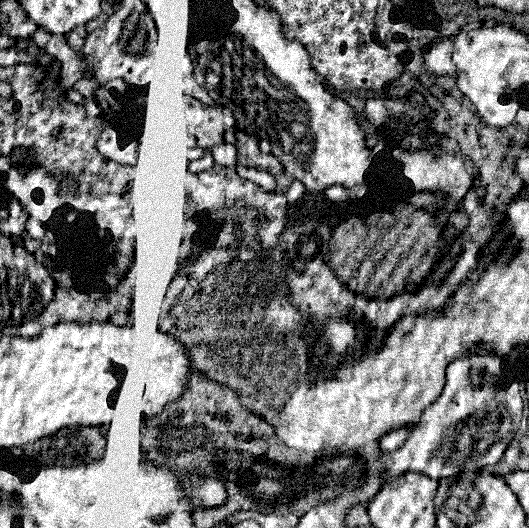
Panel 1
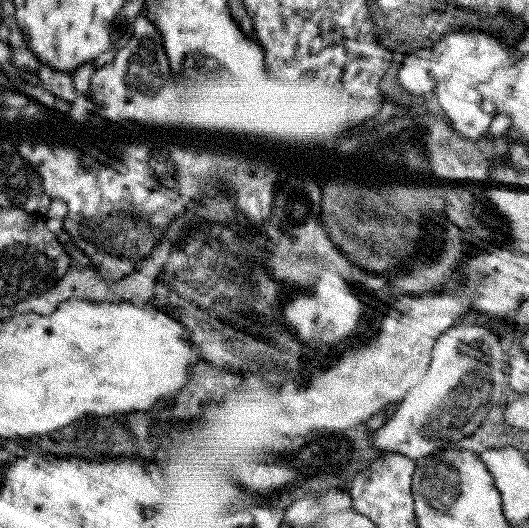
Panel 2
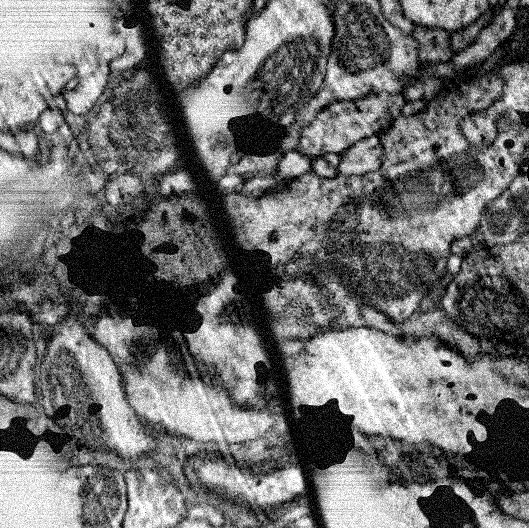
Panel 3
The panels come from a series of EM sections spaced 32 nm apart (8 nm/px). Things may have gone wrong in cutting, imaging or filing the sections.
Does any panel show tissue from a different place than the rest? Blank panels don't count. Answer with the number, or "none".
none

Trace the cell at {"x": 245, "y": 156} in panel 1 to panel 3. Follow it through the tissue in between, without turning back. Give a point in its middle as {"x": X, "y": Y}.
{"x": 261, "y": 163}

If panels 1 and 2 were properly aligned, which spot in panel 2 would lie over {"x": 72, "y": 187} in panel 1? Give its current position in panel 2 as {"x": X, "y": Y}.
{"x": 98, "y": 155}

